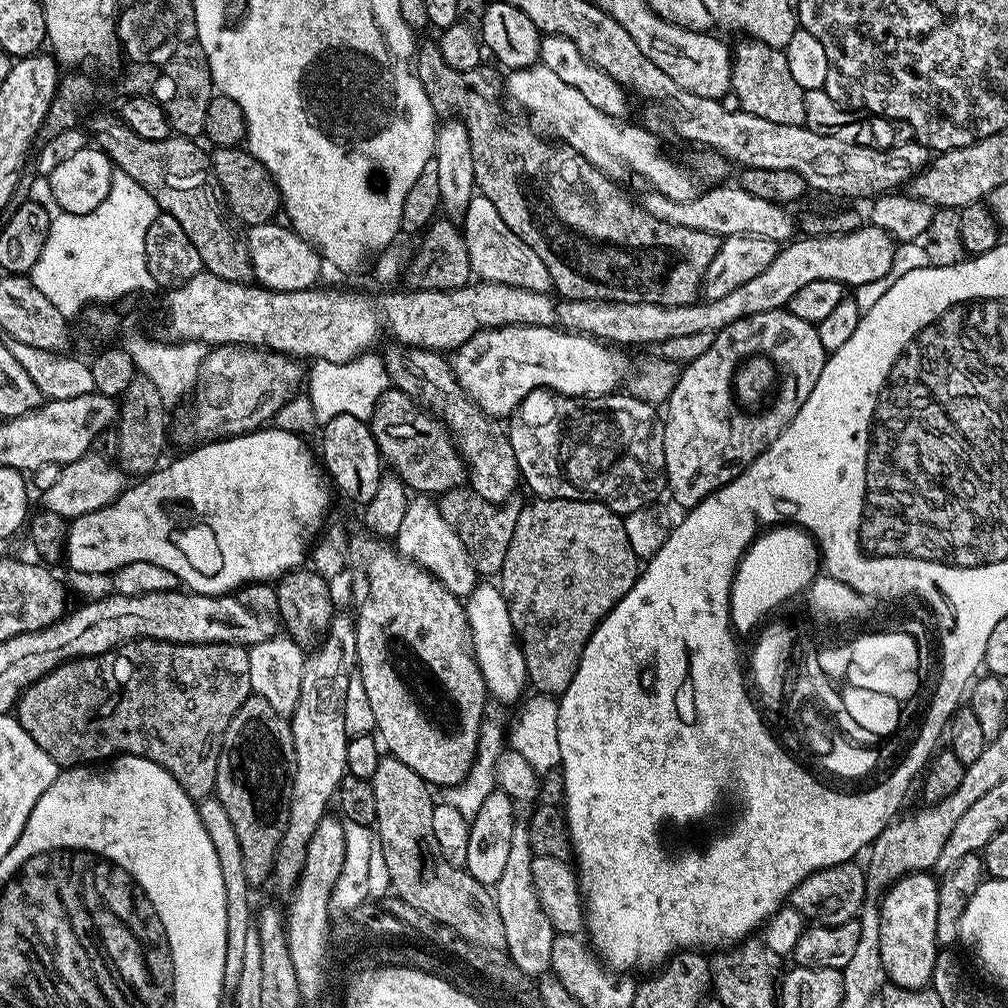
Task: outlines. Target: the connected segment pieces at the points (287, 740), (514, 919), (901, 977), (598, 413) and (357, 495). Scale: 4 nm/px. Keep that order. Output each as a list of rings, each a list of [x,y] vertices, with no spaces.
[[[255,694],[248,696],[234,714],[230,726],[222,729],[214,794],[222,806],[226,806],[226,814],[230,814],[230,822],[238,834],[249,886],[273,879],[272,867],[290,818],[295,773],[296,751],[289,717],[278,714],[266,698]]]
[[[517,822],[514,826],[514,835],[508,841],[510,854],[506,867],[502,869],[502,878],[494,881],[498,914],[502,914],[502,927],[506,930],[506,951],[526,977],[539,978],[552,967],[552,947],[558,933],[553,928],[550,918],[542,910],[534,886],[532,869],[534,853],[530,846],[527,823]]]
[[[912,872],[896,881],[880,901],[880,949],[884,975],[900,988],[929,987],[938,945],[937,877],[928,872]]]
[[[537,388],[535,392],[531,392],[523,402],[516,407],[510,419],[506,424],[506,431],[510,438],[510,446],[514,450],[514,458],[520,467],[520,474],[523,483],[528,484],[528,488],[532,491],[531,495],[536,498],[545,500],[579,500],[581,497],[600,500],[610,510],[627,514],[646,508],[657,503],[656,499],[660,495],[665,495],[666,485],[668,483],[668,475],[666,474],[666,450],[664,449],[664,426],[661,417],[656,417],[657,409],[653,405],[648,404],[644,400],[639,400],[634,395],[623,394],[605,394],[602,396],[562,396],[554,392],[548,391],[547,388]]]
[[[338,414],[338,418],[323,421],[322,428],[324,433],[320,436],[318,456],[331,487],[335,491],[337,488],[346,499],[353,500],[357,506],[368,504],[378,490],[382,475],[382,457],[369,421],[354,418],[354,414]]]

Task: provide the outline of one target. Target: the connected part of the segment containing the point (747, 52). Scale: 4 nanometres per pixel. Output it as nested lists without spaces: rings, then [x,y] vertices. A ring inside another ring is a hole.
[[[740,38],[731,49],[732,86],[730,92],[737,96],[743,111],[758,118],[767,118],[769,122],[778,122],[781,126],[804,126],[806,122],[805,90],[790,75],[790,66],[786,62],[783,48],[766,46],[751,38]]]

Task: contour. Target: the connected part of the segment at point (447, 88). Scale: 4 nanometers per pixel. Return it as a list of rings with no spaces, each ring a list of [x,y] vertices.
[[[436,42],[417,47],[414,52],[414,71],[426,90],[426,98],[430,98],[430,106],[434,106],[437,114],[459,118],[470,134],[479,195],[490,198],[494,210],[502,214],[502,222],[506,222],[506,226],[510,226],[510,230],[514,230],[514,234],[542,258],[546,270],[550,270],[553,289],[565,300],[611,300],[614,304],[650,302],[658,306],[697,303],[704,274],[714,254],[718,254],[721,237],[654,218],[643,203],[636,201],[635,204],[608,177],[607,171],[595,168],[573,148],[547,139],[539,140],[528,128],[500,124],[502,76],[495,67],[492,68],[481,66],[471,68],[469,72],[454,70],[454,66],[442,58],[442,50]]]

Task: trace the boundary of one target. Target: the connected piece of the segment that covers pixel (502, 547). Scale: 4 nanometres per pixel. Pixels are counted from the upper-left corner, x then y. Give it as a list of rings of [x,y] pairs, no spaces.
[[[468,486],[452,488],[443,493],[437,504],[443,517],[454,526],[462,544],[466,546],[477,573],[486,578],[497,575],[505,561],[506,550],[509,549],[510,539],[513,538],[521,507],[512,500],[503,505],[491,503]]]

